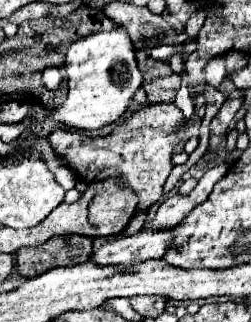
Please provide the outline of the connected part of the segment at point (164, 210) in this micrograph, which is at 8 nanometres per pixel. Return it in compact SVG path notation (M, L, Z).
M226 164L212 166L210 170L206 170L202 180L190 194L174 194L168 200L164 200L160 204L154 220L150 220L146 224L146 230L166 230L170 226L176 226L192 208L196 208L198 204L202 204L208 198L214 184L220 182L226 176L226 172L228 172Z

